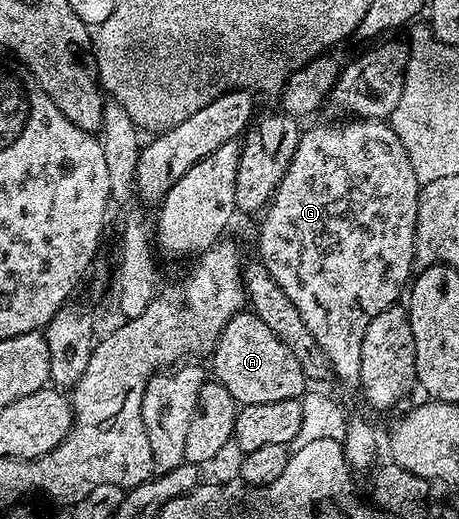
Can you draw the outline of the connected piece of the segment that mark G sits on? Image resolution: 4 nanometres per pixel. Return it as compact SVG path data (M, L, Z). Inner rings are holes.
M350 122L343 128L310 128L301 133L296 146L296 154L279 182L278 188L261 217L262 229L258 232L258 252L263 264L266 265L268 274L288 294L290 301L300 310L300 318L308 330L308 334L318 345L319 352L328 361L329 367L338 372L346 372L355 367L358 362L359 342L363 338L363 332L368 322L391 307L398 296L398 280L409 281L412 276L414 264L414 222L418 209L418 190L420 181L410 169L410 162L406 159L406 152L399 144L393 129L386 122Z

